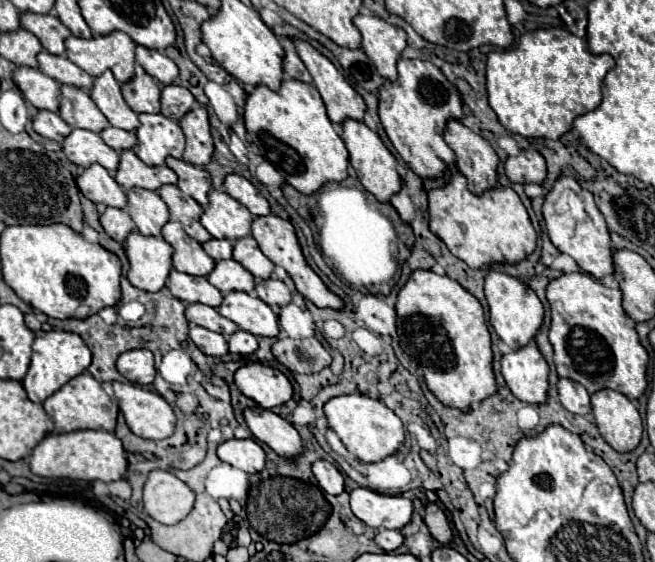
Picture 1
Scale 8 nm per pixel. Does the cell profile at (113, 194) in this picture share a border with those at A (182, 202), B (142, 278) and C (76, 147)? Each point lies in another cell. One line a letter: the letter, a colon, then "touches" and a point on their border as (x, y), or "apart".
A: apart
B: apart
C: touches (102, 167)

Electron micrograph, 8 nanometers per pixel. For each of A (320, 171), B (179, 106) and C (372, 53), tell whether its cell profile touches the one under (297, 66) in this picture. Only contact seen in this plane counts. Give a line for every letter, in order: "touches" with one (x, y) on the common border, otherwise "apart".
A: touches (298, 79)
B: apart
C: apart

